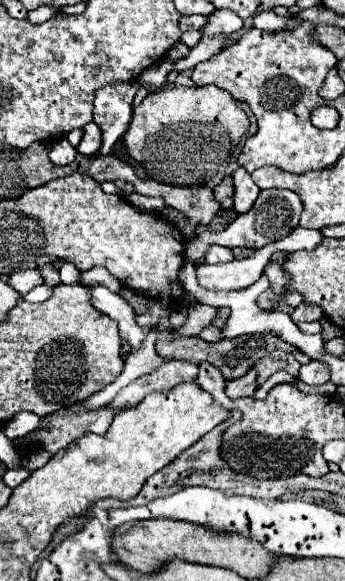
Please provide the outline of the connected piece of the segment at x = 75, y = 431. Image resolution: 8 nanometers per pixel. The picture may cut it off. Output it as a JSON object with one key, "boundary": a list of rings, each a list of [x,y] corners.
{"boundary":[[[101,408],[97,412],[85,412],[85,414],[65,414],[53,412],[43,420],[43,426],[37,428],[37,432],[29,434],[33,440],[33,446],[45,448],[51,454],[57,454],[61,448],[67,448],[73,440],[79,440],[81,436],[95,432],[103,434],[107,432],[113,416],[117,412],[111,412],[109,408]]]}

